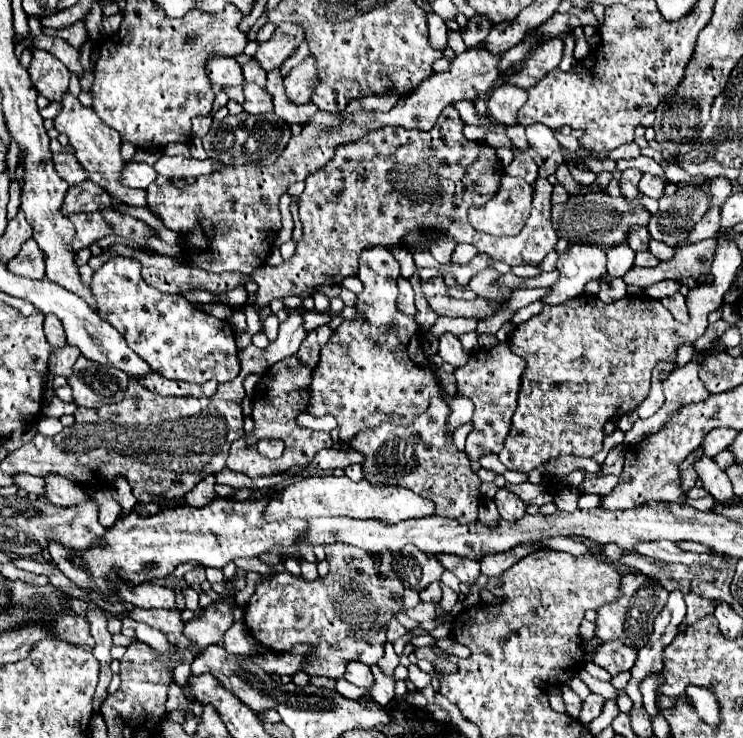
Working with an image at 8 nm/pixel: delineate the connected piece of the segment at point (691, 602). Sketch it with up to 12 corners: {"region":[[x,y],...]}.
{"region":[[695,593],[685,595],[685,620],[677,626],[677,634],[689,622],[705,614],[713,614],[713,600]]}

